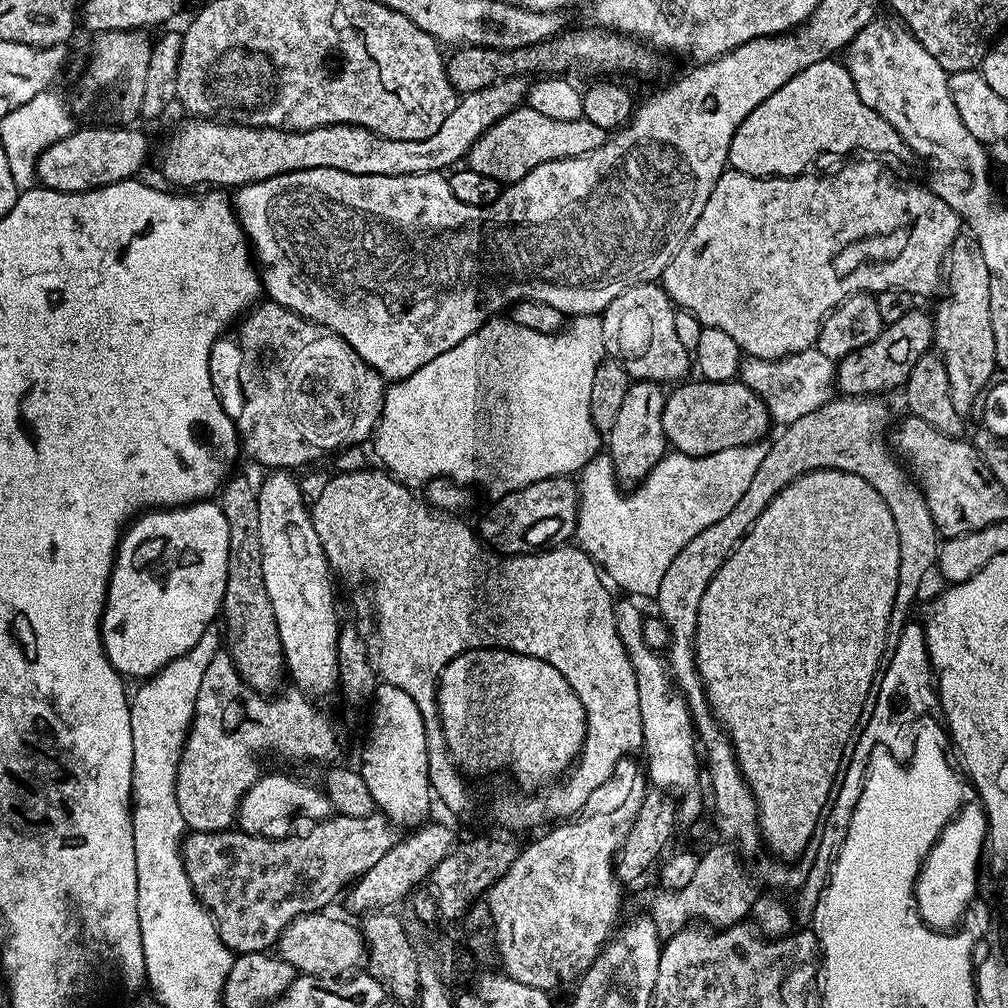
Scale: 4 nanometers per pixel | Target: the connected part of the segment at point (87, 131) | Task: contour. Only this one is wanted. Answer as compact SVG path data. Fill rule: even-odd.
M103 126L104 128L77 127L66 138L54 142L36 159L36 178L43 187L62 194L83 194L91 188L101 188L114 182L131 180L148 160L148 140L136 126Z

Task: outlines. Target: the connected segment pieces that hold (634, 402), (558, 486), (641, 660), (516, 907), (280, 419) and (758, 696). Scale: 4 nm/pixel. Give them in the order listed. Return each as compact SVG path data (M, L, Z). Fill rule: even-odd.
M637 380L628 385L626 402L622 402L622 410L618 410L618 419L606 434L606 452L613 460L616 478L621 485L635 486L642 483L666 453L662 430L665 395L665 389L659 383L648 380Z
M566 476L546 478L499 497L478 523L478 535L489 548L509 556L531 554L571 541L579 512L577 481Z
M624 599L626 600L615 601L614 622L618 638L628 651L630 666L634 666L634 678L638 682L638 710L642 714L644 739L642 756L648 759L646 780L653 789L663 790L668 794L688 792L684 797L679 797L676 819L681 825L692 824L700 816L700 796L692 791L695 790L696 783L702 780L702 760L698 755L698 741L696 730L692 727L692 716L686 702L676 690L665 657L646 646L646 638L642 635L645 613L640 612L635 599Z
M640 780L633 782L628 797L617 808L557 823L533 844L525 848L523 845L517 851L510 870L506 870L506 874L502 874L502 878L488 889L486 899L494 918L498 960L504 963L503 971L510 979L551 993L552 988L579 981L584 971L596 961L600 949L613 933L612 926L620 912L622 885L616 878L614 861L622 842L626 842L626 834L630 834L638 806L642 806L644 801L646 784Z
M260 302L255 305L239 321L240 328L240 384L244 387L244 405L240 408L240 420L238 416L238 440L242 445L242 452L252 460L265 464L268 470L297 470L303 464L308 464L316 456L316 451L332 452L337 450L348 450L353 446L360 446L364 439L375 433L376 425L380 423L380 411L384 405L384 393L386 381L383 376L374 371L353 348L346 343L338 334L334 334L326 326L315 324L313 320L302 318L290 310L286 310L281 304L271 302Z
M819 468L818 471L808 472L787 484L770 502L770 506L766 506L766 510L758 514L754 526L741 538L740 545L720 567L718 574L714 574L710 586L706 586L706 594L702 594L696 627L696 668L704 683L712 713L731 738L732 749L744 775L744 781L754 794L760 819L758 835L763 847L773 857L782 860L786 856L795 856L796 852L800 851L804 841L808 839L809 832L812 831L812 824L815 824L816 813L821 811L822 806L827 805L827 796L837 787L836 772L842 762L847 740L863 712L868 691L876 672L880 669L881 656L890 643L888 627L893 627L894 624L892 611L899 581L898 526L894 526L894 514L890 514L890 506L882 502L882 494L878 494L875 484L866 482L866 478L858 474L839 472L833 468Z

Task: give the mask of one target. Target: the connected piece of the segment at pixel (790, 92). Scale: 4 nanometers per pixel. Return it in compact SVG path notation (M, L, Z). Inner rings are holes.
M829 58L819 60L806 70L794 74L790 82L786 82L770 98L766 98L738 126L734 138L730 142L728 162L733 172L750 174L751 176L799 176L804 168L815 156L824 156L829 152L832 156L844 156L847 152L860 152L856 154L880 154L876 152L892 152L901 147L902 141L899 134L862 98L858 98L856 84L849 78L848 69L839 59Z

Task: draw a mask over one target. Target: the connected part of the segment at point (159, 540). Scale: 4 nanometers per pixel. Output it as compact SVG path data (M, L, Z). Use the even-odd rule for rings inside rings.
M186 504L178 508L166 508L163 510L148 510L135 517L123 529L120 543L116 545L116 561L112 563L112 576L108 579L108 599L104 602L104 615L100 622L100 638L104 641L104 654L110 663L116 667L121 677L140 676L139 678L151 678L166 667L174 658L186 654L194 642L213 625L212 619L219 617L224 603L224 591L226 590L226 558L228 557L228 527L226 518L218 506L195 506Z

